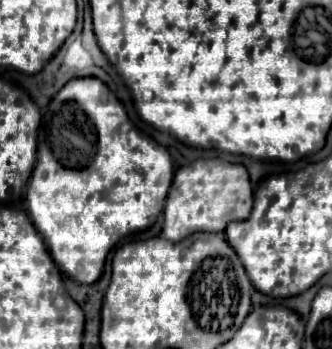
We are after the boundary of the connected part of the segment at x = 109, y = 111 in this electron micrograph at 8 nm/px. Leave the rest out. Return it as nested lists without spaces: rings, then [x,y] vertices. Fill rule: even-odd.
[[[72,79],[50,101],[48,117],[40,125],[38,163],[26,191],[28,213],[60,271],[68,273],[78,283],[96,283],[104,271],[106,255],[116,241],[154,225],[164,209],[164,199],[172,177],[174,169],[170,153],[152,137],[146,137],[134,129],[122,103],[100,79]]]

